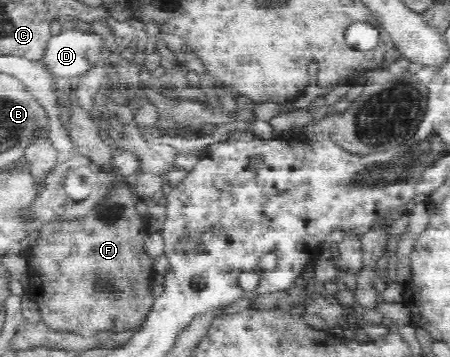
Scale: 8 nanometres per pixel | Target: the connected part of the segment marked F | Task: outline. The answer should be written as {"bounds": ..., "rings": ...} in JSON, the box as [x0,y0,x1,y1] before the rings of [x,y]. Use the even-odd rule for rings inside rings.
{"bounds":[28,181,154,334],"rings":[[[129,181],[118,183],[115,189],[108,194],[108,196],[90,212],[88,216],[84,218],[77,218],[71,221],[56,221],[47,224],[43,229],[40,229],[40,240],[32,245],[28,258],[28,266],[31,271],[31,283],[29,286],[29,292],[31,293],[32,300],[36,302],[39,307],[40,315],[42,316],[43,324],[52,329],[58,329],[58,331],[72,331],[80,334],[94,334],[94,332],[110,329],[114,327],[114,331],[122,332],[132,329],[137,324],[143,324],[147,319],[147,315],[150,313],[151,304],[153,302],[153,293],[150,288],[150,281],[154,274],[154,265],[152,257],[150,257],[146,251],[144,251],[144,235],[147,234],[146,225],[138,213],[135,211],[135,205],[139,202],[138,197],[133,196],[133,192],[130,187]]]}

